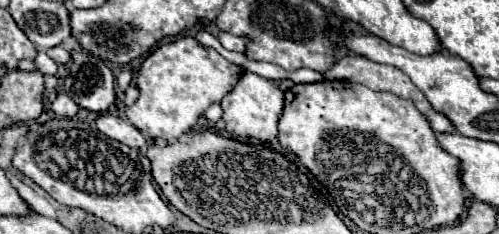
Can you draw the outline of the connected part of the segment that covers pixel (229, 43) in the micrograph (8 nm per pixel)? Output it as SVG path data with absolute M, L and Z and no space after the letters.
M218 32L216 34L220 44L226 48L226 50L236 50L236 52L244 52L246 44L248 44L248 38L240 38L240 36L232 36L228 32Z

